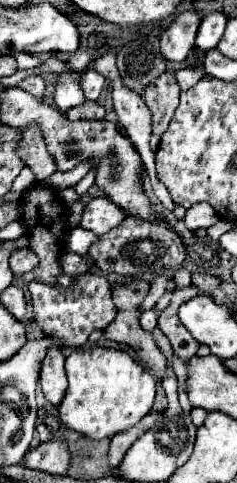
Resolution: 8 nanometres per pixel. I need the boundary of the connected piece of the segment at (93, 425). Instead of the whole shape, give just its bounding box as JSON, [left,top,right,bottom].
[58,346,156,440]

